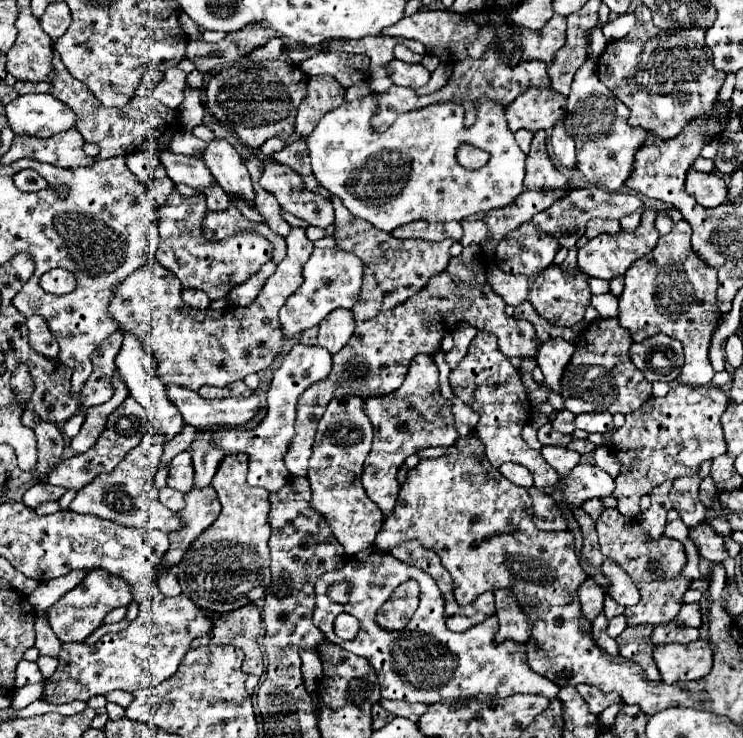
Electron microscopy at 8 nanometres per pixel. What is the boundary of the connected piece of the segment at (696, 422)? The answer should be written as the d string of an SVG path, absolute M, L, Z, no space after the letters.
M711 385L671 387L665 397L651 397L639 411L625 417L625 425L615 429L609 439L621 471L615 477L613 497L617 499L617 511L633 519L639 513L641 495L667 479L693 475L705 459L715 459L725 453L725 439L721 429L721 415L727 407L727 395Z

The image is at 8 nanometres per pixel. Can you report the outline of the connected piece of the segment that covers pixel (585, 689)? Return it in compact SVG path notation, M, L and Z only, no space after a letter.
M579 685L575 689L579 691L579 695L583 695L585 703L591 707L591 713L595 713L595 715L599 715L611 703L621 701L621 697L617 693L603 693L603 691L599 691L597 687L591 687L591 685Z

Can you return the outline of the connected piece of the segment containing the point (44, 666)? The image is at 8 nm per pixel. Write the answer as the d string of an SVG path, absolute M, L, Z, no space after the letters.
M41 655L41 657L37 659L37 665L39 665L39 669L41 669L43 677L47 679L49 675L53 675L53 673L55 673L55 667L57 667L57 657L47 657L47 655Z

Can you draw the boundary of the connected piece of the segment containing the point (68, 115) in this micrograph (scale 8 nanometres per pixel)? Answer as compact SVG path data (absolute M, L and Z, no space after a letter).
M19 95L7 107L7 119L15 133L47 139L75 127L75 113L53 95Z

